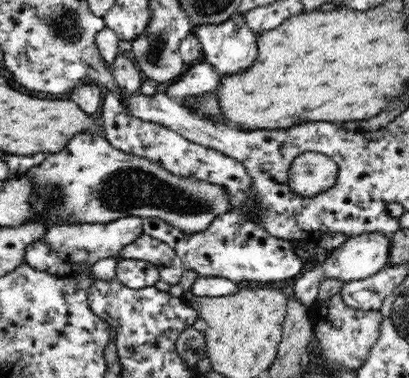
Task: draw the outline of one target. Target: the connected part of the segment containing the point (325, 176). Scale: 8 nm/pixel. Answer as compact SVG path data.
M306 152L292 161L287 170L287 183L292 194L310 198L332 188L338 171L337 164L329 156Z

